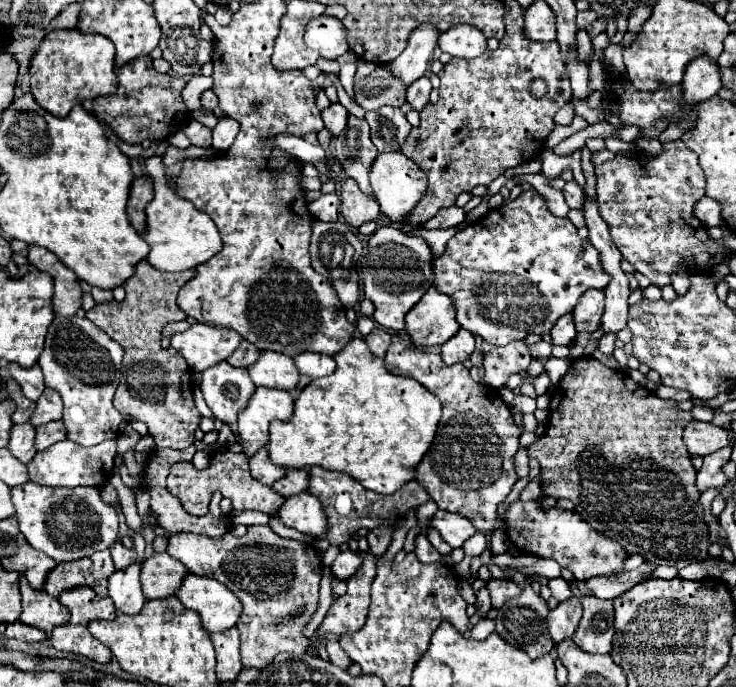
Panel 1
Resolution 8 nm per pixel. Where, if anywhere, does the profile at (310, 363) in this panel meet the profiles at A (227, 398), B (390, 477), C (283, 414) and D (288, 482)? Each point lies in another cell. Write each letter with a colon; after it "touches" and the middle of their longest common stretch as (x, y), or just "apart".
A: apart
B: touches (329, 374)
C: apart
D: apart

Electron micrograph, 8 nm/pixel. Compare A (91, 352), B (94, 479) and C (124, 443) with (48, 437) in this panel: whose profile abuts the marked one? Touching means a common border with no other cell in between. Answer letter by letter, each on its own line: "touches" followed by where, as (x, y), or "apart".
A: touches (65, 427)
B: touches (52, 444)
C: apart

